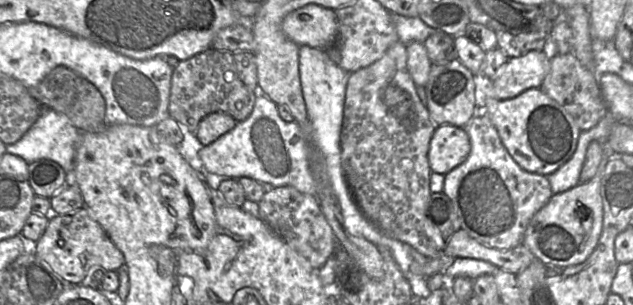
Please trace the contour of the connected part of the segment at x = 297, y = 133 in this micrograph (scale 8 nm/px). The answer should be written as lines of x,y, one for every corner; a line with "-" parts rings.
309,46
300,47
299,72
303,97
313,127
309,140
296,121
284,121
279,115
278,105
259,93
246,120
237,122
232,130
199,151
203,165
210,173
223,178
249,177
260,183
270,183
275,188
292,186
301,193
310,195
316,195
316,175
322,171
338,197
346,230
375,246
387,248
404,276
411,272
427,278
425,265
409,253
411,246
377,232
363,217
348,193
341,168
340,137
350,74
339,67
326,50

